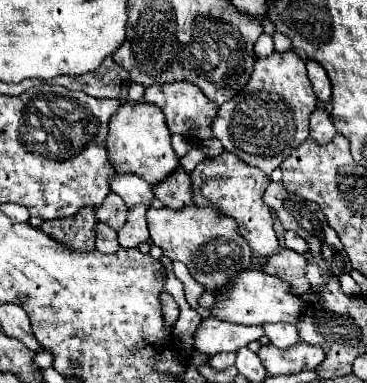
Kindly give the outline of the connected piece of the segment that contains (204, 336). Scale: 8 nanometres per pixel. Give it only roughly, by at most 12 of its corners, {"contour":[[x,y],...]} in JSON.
{"contour":[[207,318],[193,334],[199,354],[211,358],[259,340],[261,326]]}

